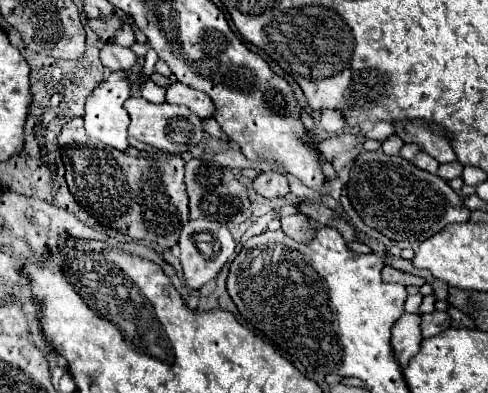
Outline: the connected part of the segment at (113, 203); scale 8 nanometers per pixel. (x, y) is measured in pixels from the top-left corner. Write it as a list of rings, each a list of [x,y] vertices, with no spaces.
[[[80,117],[68,121],[58,135],[68,187],[78,201],[102,227],[116,229],[132,239],[148,239],[162,249],[178,243],[188,217],[188,195],[184,185],[184,161],[168,153],[116,151],[104,143],[90,141]]]

